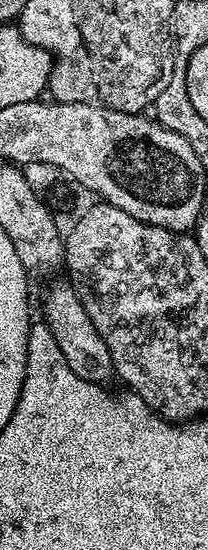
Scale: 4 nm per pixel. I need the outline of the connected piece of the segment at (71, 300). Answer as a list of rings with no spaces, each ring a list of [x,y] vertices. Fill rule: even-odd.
[[[63,282],[57,283],[48,292],[47,299],[43,302],[42,321],[53,332],[65,364],[69,364],[69,368],[73,368],[73,372],[77,372],[80,379],[100,384],[110,383],[110,378],[116,377],[113,356],[109,356],[109,348],[105,348],[105,340],[101,340],[101,332],[93,328],[93,320],[89,320],[89,312],[85,312],[74,286]]]

